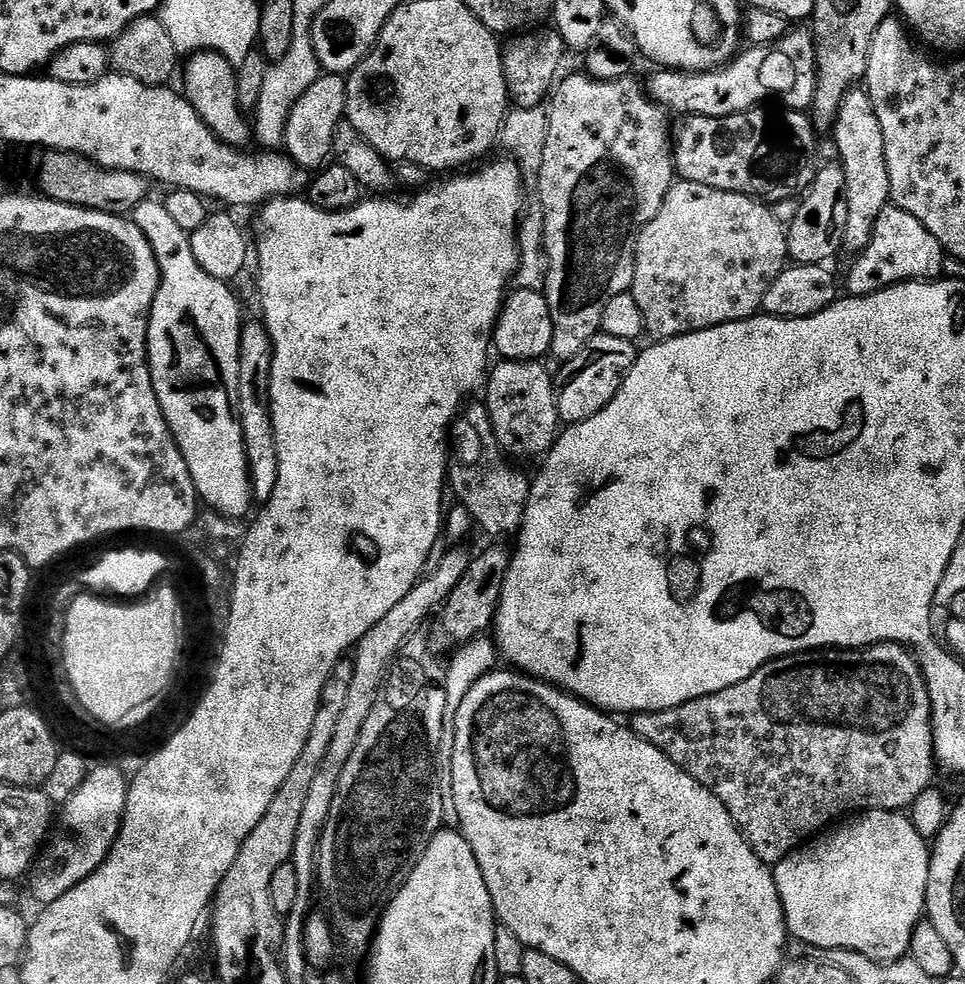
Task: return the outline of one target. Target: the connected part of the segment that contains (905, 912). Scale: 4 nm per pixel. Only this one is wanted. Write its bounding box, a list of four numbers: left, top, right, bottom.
[772,808,929,962]

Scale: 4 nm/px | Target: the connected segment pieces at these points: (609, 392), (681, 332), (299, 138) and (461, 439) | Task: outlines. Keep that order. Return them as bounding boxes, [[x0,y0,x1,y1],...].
[[554,334,638,426],[630,180,789,342],[283,74,348,170],[446,403,532,537]]

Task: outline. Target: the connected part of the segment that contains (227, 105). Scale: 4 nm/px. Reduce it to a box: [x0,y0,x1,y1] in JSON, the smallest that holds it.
[182,52,254,150]

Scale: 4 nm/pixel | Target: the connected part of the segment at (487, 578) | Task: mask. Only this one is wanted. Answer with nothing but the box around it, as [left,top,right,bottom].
[430,548,510,650]

